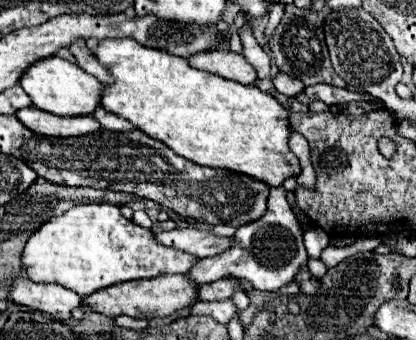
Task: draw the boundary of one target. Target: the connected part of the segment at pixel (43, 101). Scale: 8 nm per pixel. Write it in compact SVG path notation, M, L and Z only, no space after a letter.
M48 56L28 66L20 76L20 86L32 98L32 104L36 108L52 112L56 116L92 114L94 108L100 104L100 92L102 92L102 84L94 76L80 70L80 66L76 66L74 62L68 62L58 56Z

